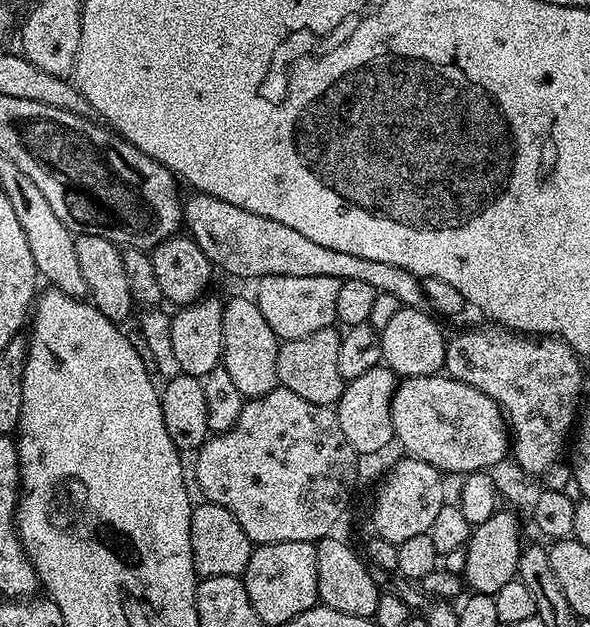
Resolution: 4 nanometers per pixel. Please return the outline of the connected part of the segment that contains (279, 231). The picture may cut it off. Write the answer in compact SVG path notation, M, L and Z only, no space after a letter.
M211 192L191 193L192 197L183 201L184 206L184 224L186 225L187 235L191 236L197 246L202 250L202 254L206 254L206 258L211 260L217 269L220 268L224 272L229 272L232 276L241 276L244 280L255 282L261 276L285 276L286 278L338 278L341 280L353 280L354 282L366 282L369 286L374 286L377 292L385 292L394 298L398 298L400 305L406 308L424 308L428 299L424 293L424 281L421 277L415 276L410 270L402 270L402 266L390 266L390 262L373 262L370 258L362 258L358 254L346 254L343 250L330 250L330 246L321 246L319 242L314 242L310 238L306 238L302 234L298 234L298 230L294 230L294 226L285 226L283 222L274 222L274 218L262 218L262 214L250 214L250 210L242 210L242 206L233 206L230 202L226 202L223 196L214 196Z

